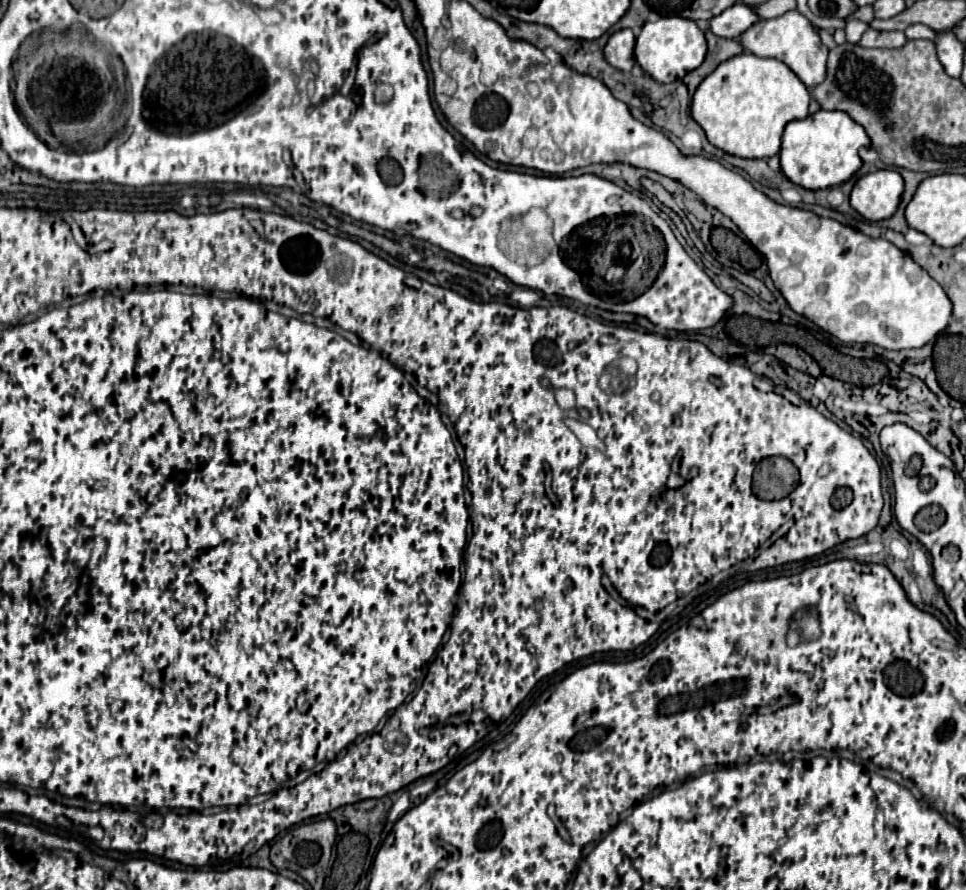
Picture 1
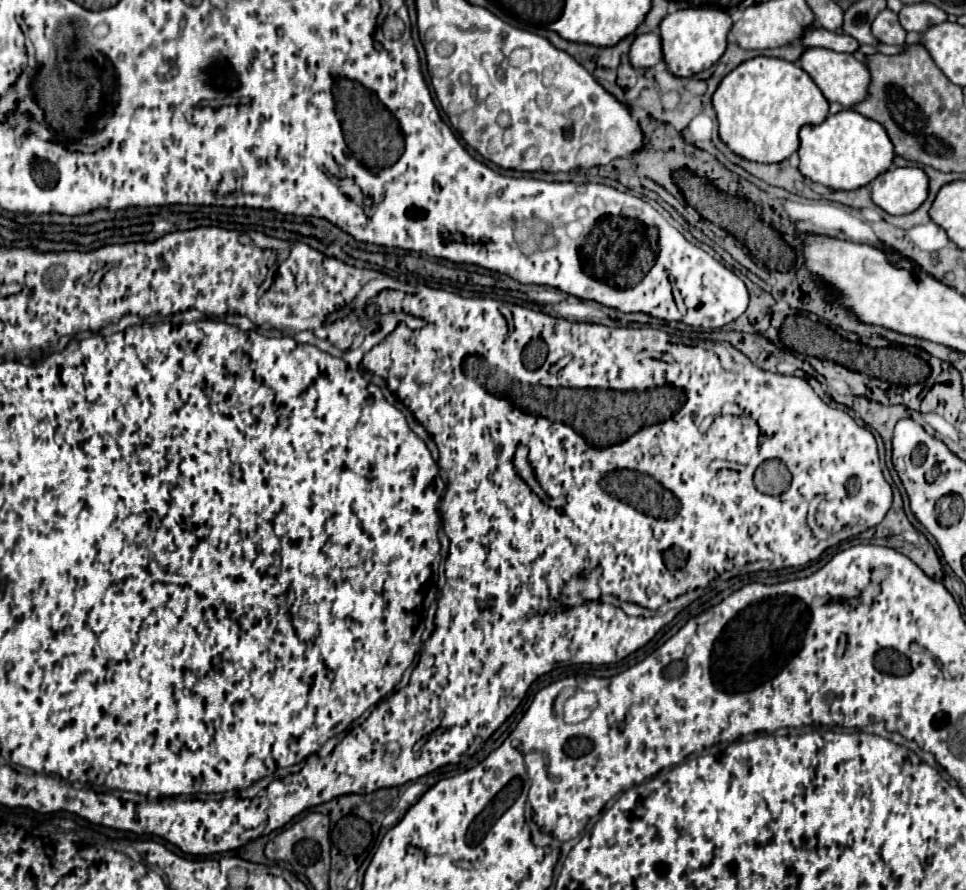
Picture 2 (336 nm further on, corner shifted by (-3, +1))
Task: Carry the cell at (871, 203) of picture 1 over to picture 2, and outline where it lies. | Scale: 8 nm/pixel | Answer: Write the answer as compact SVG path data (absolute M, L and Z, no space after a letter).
M890 168L872 184L872 202L888 214L910 214L928 198L928 176L922 168Z

